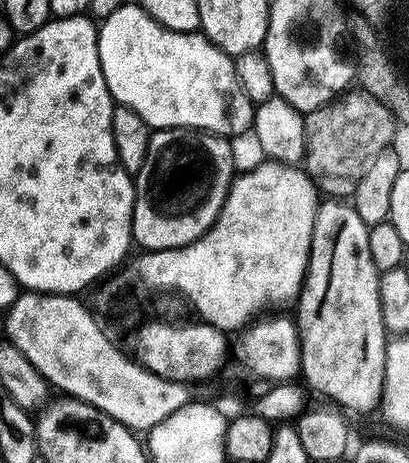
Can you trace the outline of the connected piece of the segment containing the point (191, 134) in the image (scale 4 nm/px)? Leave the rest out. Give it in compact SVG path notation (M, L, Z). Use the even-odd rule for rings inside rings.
M187 127L182 129L157 129L150 139L150 151L146 155L146 163L142 171L134 174L136 186L136 202L132 212L132 239L137 246L159 251L164 249L164 225L168 229L188 229L188 233L200 233L192 229L196 225L196 217L192 221L184 221L184 215L190 211L201 211L203 201L210 198L208 181L212 181L212 169L208 169L208 157L204 157L204 149L196 145L199 132Z

